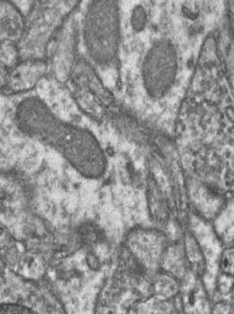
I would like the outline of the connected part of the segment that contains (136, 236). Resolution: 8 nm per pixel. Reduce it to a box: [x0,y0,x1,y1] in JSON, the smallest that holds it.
[124,228,168,281]

